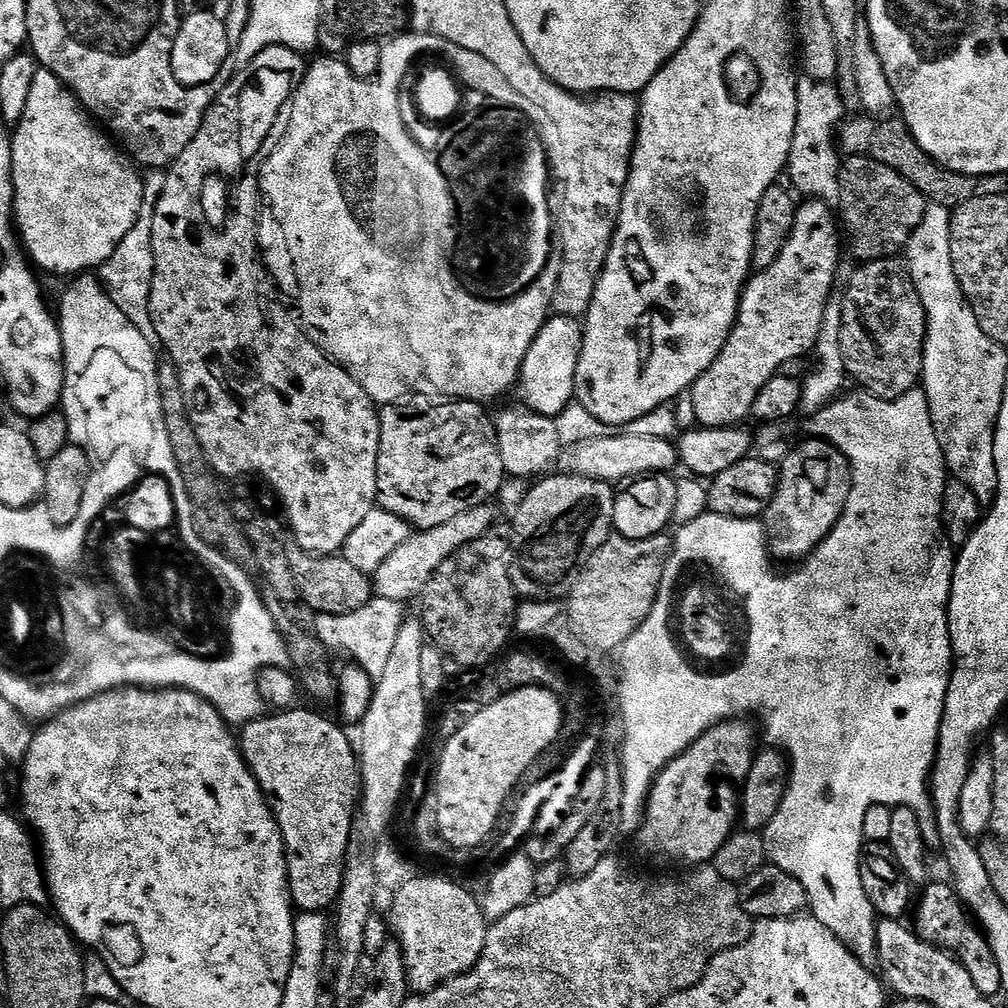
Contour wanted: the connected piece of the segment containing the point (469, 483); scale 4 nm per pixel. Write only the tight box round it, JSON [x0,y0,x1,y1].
[376,399,506,530]

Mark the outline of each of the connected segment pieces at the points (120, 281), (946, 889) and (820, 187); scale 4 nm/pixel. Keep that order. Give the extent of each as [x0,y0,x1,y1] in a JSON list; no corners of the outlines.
[[98,210,156,341],[914,881,1003,999],[786,78,846,206]]

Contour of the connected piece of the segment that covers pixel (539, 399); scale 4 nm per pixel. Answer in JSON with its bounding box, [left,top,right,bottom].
[518,315,584,417]

